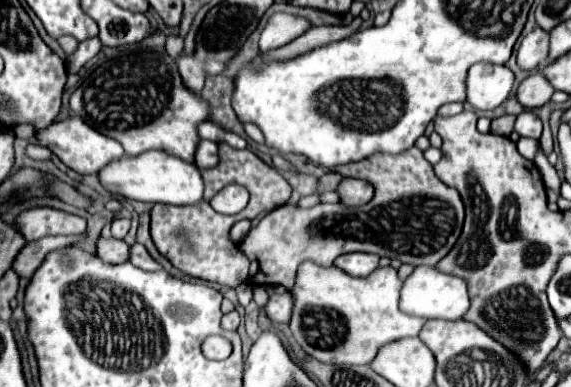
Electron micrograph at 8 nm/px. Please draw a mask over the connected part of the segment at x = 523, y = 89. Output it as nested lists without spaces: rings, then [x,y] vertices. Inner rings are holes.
[[[535,72],[531,76],[527,76],[515,94],[515,100],[523,106],[523,108],[537,108],[543,106],[545,102],[551,100],[551,94],[555,90],[551,88],[551,84],[547,82],[547,78],[541,72]]]

